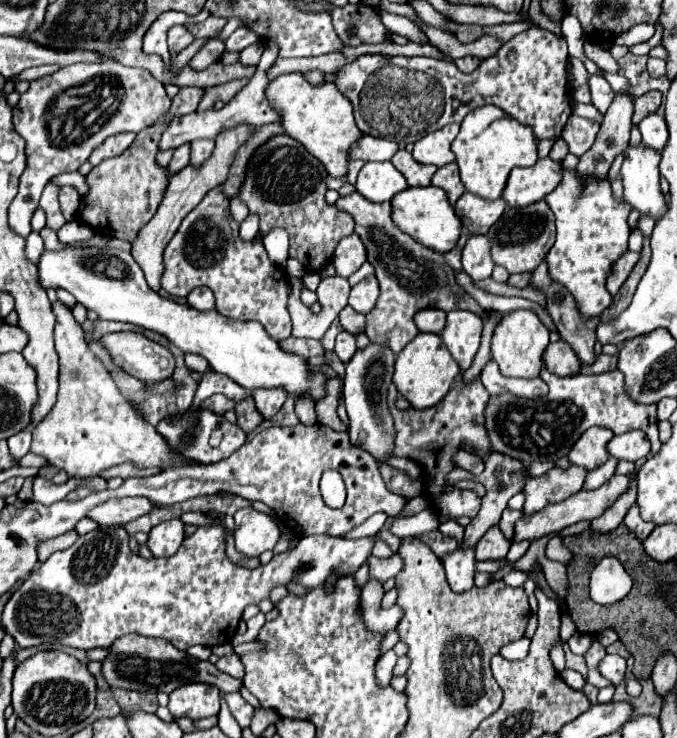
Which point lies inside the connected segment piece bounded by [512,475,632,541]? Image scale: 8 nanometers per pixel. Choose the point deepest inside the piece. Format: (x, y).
(587, 505)

